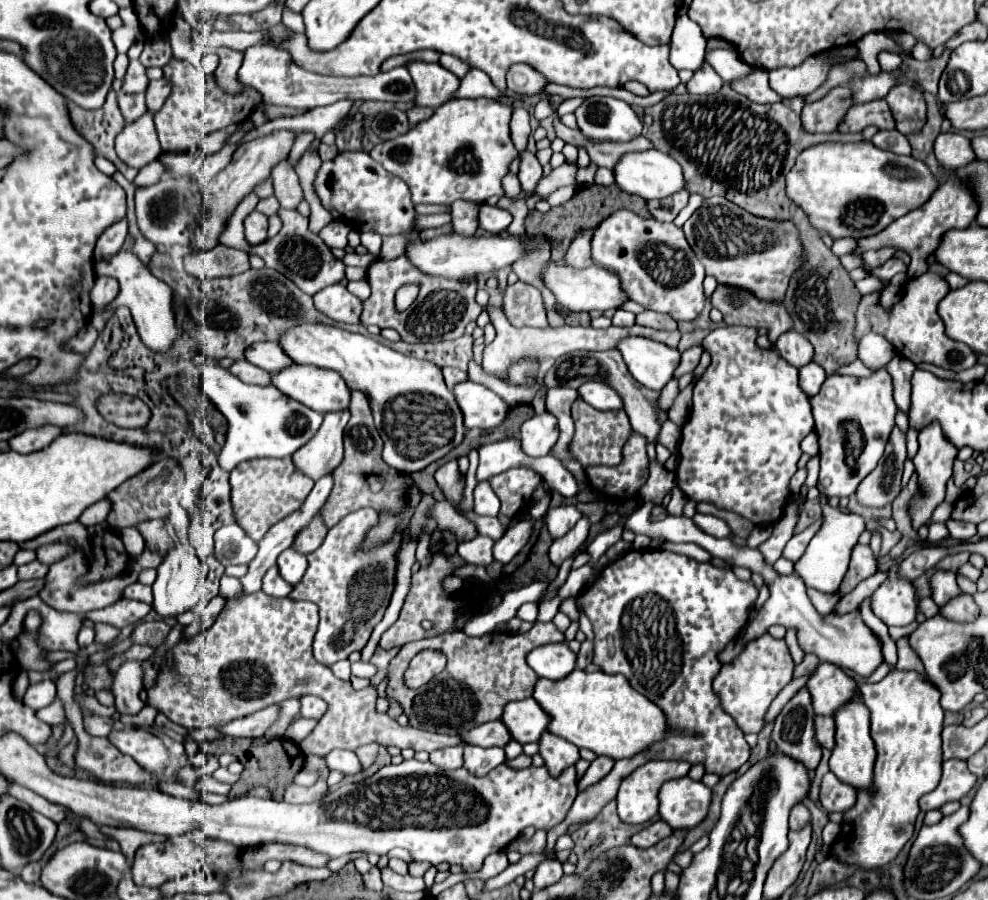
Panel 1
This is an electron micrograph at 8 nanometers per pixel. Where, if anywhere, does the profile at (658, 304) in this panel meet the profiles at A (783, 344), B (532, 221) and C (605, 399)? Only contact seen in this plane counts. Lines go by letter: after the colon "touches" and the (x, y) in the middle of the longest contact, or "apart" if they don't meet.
A: apart
B: touches (621, 208)
C: apart

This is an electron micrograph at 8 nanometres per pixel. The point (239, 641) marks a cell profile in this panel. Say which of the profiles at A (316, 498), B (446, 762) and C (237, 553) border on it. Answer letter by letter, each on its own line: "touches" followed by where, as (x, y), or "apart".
A: touches (252, 593)
B: touches (446, 747)
C: apart

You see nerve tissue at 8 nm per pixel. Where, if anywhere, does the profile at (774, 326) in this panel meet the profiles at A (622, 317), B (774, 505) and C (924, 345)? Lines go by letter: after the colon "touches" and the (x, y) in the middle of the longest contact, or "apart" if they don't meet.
A: apart
B: touches (739, 325)
C: apart

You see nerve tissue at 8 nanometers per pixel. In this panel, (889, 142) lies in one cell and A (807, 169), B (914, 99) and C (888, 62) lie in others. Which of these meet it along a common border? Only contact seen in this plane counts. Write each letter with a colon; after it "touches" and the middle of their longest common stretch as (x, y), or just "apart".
A: touches (888, 150)
B: touches (901, 132)
C: apart

